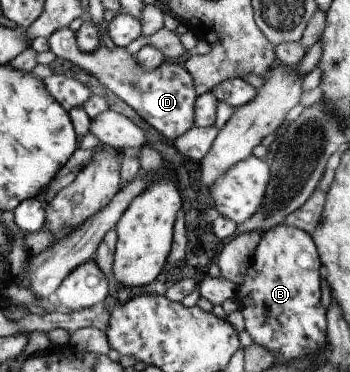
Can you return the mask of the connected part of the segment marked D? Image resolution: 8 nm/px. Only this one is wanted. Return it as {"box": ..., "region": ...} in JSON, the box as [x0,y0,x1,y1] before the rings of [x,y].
{"box":[48,27,197,140],"region":[[[69,27],[57,28],[53,31],[48,37],[48,45],[48,50],[55,56],[69,60],[79,66],[81,71],[93,76],[99,84],[103,84],[119,100],[132,108],[144,121],[145,126],[153,127],[167,140],[181,136],[194,126],[193,101],[197,94],[191,75],[183,68],[183,64],[163,60],[159,66],[145,70],[135,60],[134,54],[129,54],[125,47],[113,45],[109,50],[101,43],[92,51],[82,51],[77,46],[74,32]]]}

